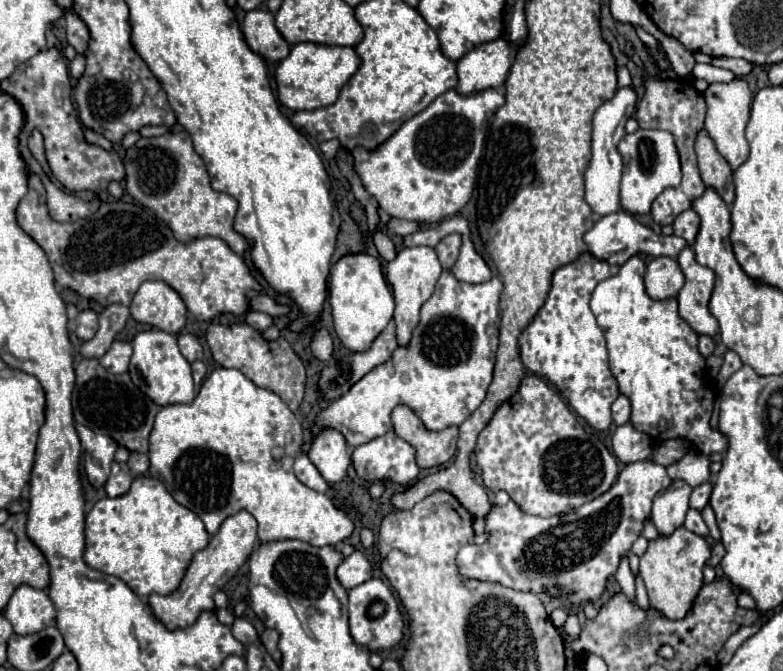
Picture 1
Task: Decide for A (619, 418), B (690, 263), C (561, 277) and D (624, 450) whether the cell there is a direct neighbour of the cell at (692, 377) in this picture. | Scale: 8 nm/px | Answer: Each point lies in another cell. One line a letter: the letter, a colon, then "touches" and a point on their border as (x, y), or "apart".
A: touches (629, 402)
B: touches (683, 318)
C: touches (602, 330)
D: touches (641, 430)

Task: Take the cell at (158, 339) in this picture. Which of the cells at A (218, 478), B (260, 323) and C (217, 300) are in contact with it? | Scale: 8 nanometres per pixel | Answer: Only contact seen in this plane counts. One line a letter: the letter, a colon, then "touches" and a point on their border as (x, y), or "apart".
A: touches (181, 403)
B: apart
C: apart

